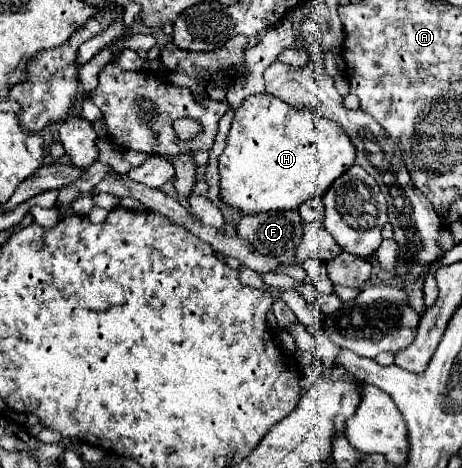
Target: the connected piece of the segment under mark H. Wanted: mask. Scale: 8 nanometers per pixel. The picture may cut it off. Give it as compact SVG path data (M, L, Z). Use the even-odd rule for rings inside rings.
M253 94L235 112L227 146L219 156L221 198L243 214L257 214L267 210L297 210L301 202L329 190L345 170L355 164L355 146L337 122L329 122L311 110L297 110L273 98L271 94Z

